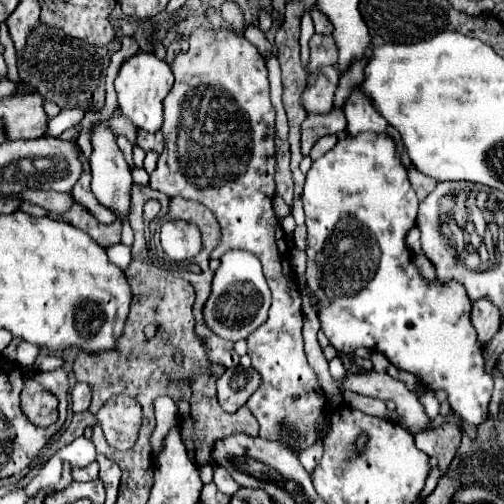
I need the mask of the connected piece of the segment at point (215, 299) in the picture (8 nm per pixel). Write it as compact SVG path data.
M228 251L220 259L220 267L212 281L212 295L204 307L204 319L208 327L222 339L240 341L268 319L268 309L270 291L262 275L260 261L248 251Z

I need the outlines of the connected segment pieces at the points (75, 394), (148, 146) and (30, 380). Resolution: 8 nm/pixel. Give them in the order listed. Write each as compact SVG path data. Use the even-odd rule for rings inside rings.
M76 383L76 387L72 389L72 411L80 413L86 411L90 405L90 387L86 387L86 383Z
M138 131L138 141L136 141L144 151L156 151L158 155L164 149L164 137L162 131L158 133L146 133L146 131Z
M28 367L26 385L20 393L20 409L22 413L38 427L48 427L58 419L58 399L48 393L40 383L34 381L36 369Z

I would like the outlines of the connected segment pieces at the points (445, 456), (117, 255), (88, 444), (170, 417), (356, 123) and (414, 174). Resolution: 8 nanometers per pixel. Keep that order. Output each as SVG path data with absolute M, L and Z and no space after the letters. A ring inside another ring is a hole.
M444 423L434 431L420 433L416 437L416 445L418 445L418 449L426 451L430 457L438 459L438 465L430 471L430 477L428 477L424 489L418 495L420 501L424 501L434 491L438 479L446 473L450 461L454 459L454 453L456 453L456 449L460 445L460 429L454 423Z
M114 245L114 247L110 247L110 249L108 249L108 257L110 257L110 261L112 261L114 265L118 265L120 269L126 269L126 267L130 265L130 261L132 261L132 257L130 257L130 247L126 247L126 245Z
M78 437L76 441L72 441L64 449L60 449L60 457L68 459L72 467L86 467L92 461L96 461L96 451L94 451L94 445L90 439Z
M162 395L162 397L158 397L154 401L154 409L156 409L156 429L152 433L152 447L154 447L152 453L158 455L158 451L160 451L162 443L164 443L166 433L176 423L176 411L178 411L178 407L176 407L176 403L170 397Z
M352 91L350 99L346 101L344 115L348 119L346 129L348 129L350 135L358 135L358 133L364 133L364 131L386 135L386 129L388 129L386 119L382 119L382 115L376 113L376 109L370 105L370 101L356 91Z
M410 167L408 177L410 177L410 183L412 183L412 187L414 187L414 191L416 191L420 201L424 201L436 187L436 181L432 177L426 177L424 173L416 171L416 167Z

